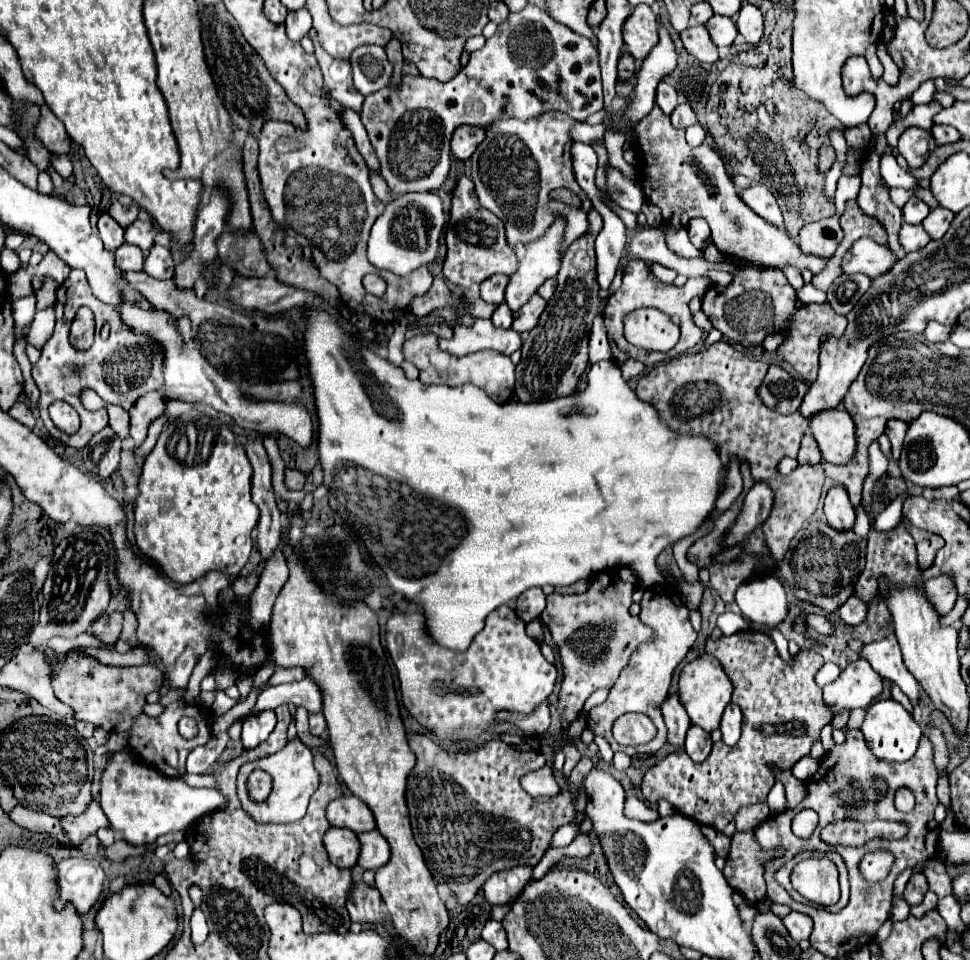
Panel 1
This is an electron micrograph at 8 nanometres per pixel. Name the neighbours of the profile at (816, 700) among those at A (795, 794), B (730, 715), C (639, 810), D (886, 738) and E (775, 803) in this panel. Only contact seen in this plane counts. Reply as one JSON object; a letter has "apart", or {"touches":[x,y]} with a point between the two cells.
{"A":{"touches":[778,767]},"B":{"touches":[741,726]},"C":{"touches":[647,802]},"D":"apart","E":{"touches":[769,791]}}

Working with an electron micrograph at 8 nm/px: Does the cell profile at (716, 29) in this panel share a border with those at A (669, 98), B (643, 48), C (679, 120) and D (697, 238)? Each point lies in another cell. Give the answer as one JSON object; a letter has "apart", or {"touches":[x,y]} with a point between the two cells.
{"A":"apart","B":"apart","C":"apart","D":"apart"}

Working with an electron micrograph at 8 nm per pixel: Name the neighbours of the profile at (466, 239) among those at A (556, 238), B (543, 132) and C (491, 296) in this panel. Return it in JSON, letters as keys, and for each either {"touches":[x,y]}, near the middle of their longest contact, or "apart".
{"A":{"touches":[516,270]},"B":{"touches":[491,212]},"C":{"touches":[495,274]}}

